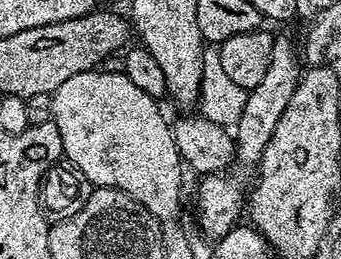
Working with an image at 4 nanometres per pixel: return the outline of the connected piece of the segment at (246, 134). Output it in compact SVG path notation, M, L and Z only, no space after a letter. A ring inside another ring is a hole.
M277 36L274 40L274 51L270 59L270 67L258 87L248 90L246 108L242 110L242 119L234 127L236 155L234 162L227 169L210 173L199 178L200 186L196 189L196 221L200 229L211 239L225 237L231 229L236 228L246 205L246 181L242 171L255 170L262 159L262 151L266 151L266 143L270 143L270 135L274 135L274 127L278 127L278 119L282 119L282 111L290 103L294 91L298 91L298 83L302 72L302 57L298 45L288 37Z

